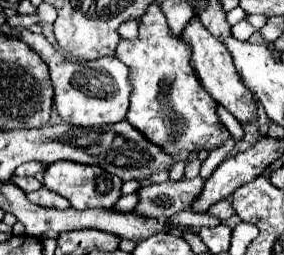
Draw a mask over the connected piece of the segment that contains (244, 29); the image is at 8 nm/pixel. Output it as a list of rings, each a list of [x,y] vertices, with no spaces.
[[[247,19],[239,21],[237,25],[233,25],[233,35],[235,35],[237,39],[241,39],[241,41],[247,41],[253,33],[255,33],[255,27],[253,27]]]

